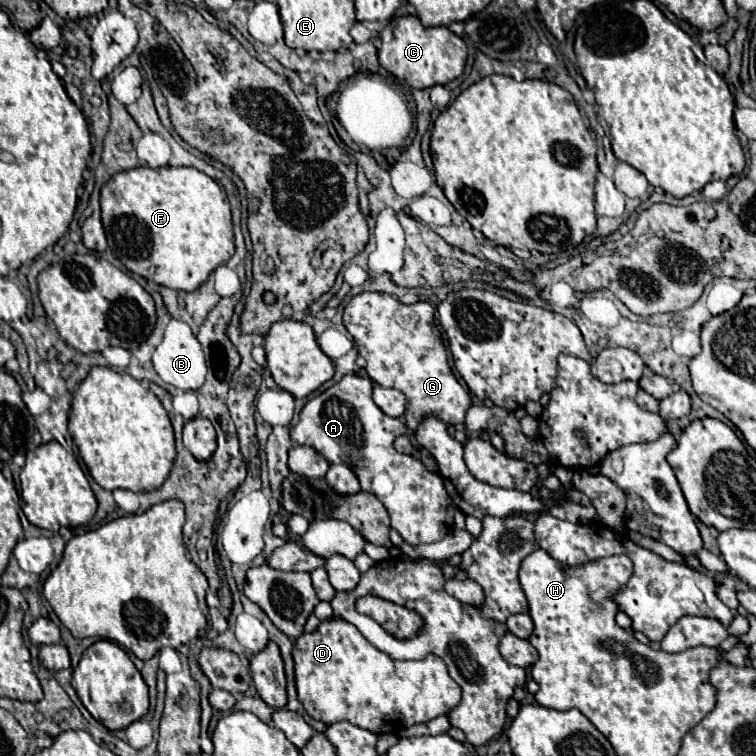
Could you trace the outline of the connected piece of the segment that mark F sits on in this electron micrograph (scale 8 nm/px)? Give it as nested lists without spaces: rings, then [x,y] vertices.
[[[134,167],[116,173],[100,191],[102,223],[108,237],[108,247],[116,259],[130,271],[148,281],[180,291],[198,289],[208,275],[224,265],[235,253],[234,233],[228,195],[206,173],[194,167]]]

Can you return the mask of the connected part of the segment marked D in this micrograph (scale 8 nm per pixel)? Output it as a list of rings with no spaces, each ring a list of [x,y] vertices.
[[[330,617],[326,621],[320,621],[314,633],[302,633],[296,639],[292,657],[294,657],[298,699],[312,719],[322,721],[326,725],[348,721],[376,735],[400,733],[410,725],[426,723],[438,715],[448,715],[460,703],[460,687],[448,675],[448,669],[440,657],[430,653],[418,661],[392,659],[390,655],[370,645],[366,637],[352,623],[340,617]]]

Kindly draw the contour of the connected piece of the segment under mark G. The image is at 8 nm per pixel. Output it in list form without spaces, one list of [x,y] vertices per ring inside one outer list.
[[[360,293],[352,297],[352,301],[344,309],[344,325],[348,333],[354,337],[358,353],[366,359],[366,373],[370,379],[382,387],[392,387],[404,393],[406,397],[406,423],[410,429],[416,429],[422,415],[430,413],[440,417],[444,423],[458,425],[464,423],[464,413],[470,407],[470,397],[466,389],[454,377],[448,365],[448,353],[440,335],[440,329],[434,321],[434,307],[430,303],[418,301],[412,305],[404,305],[398,299],[386,293]]]

